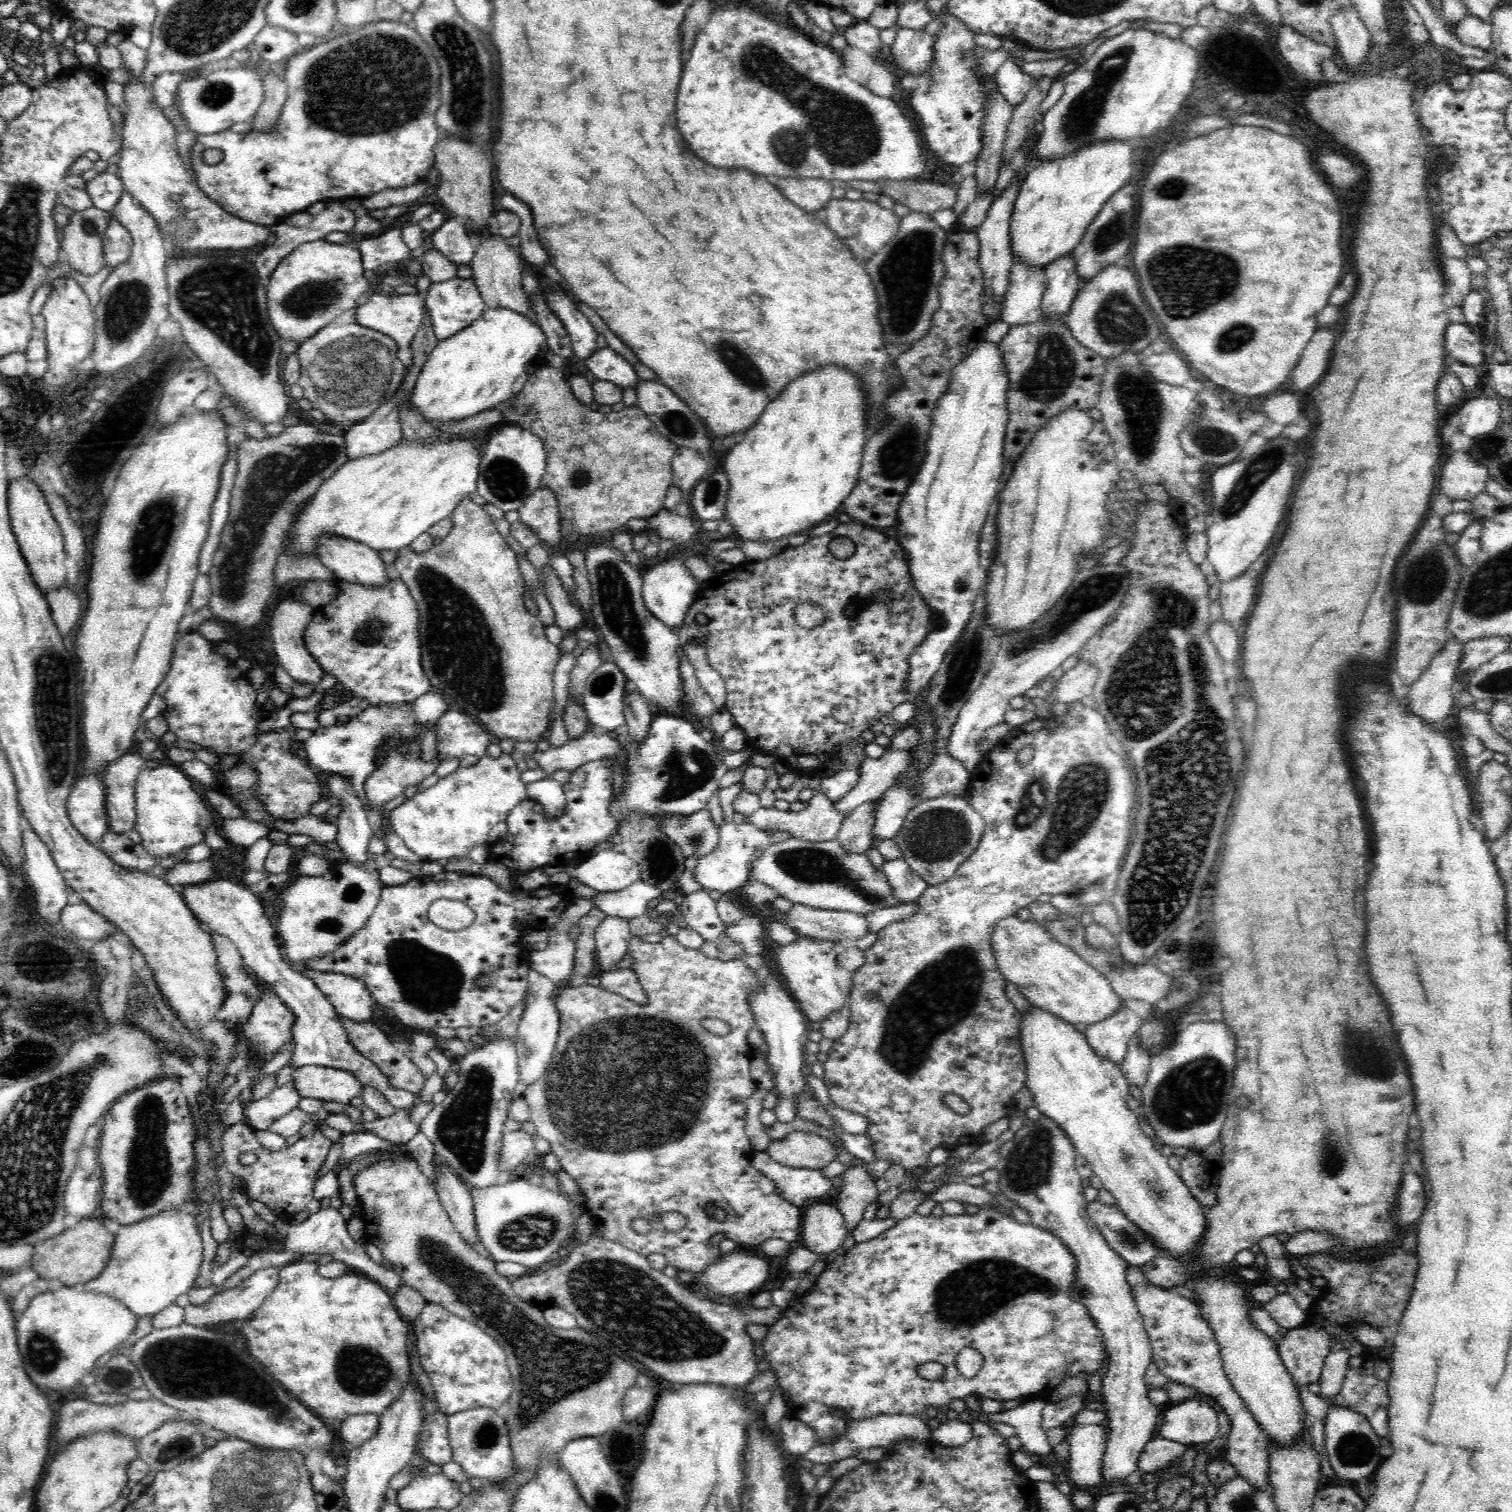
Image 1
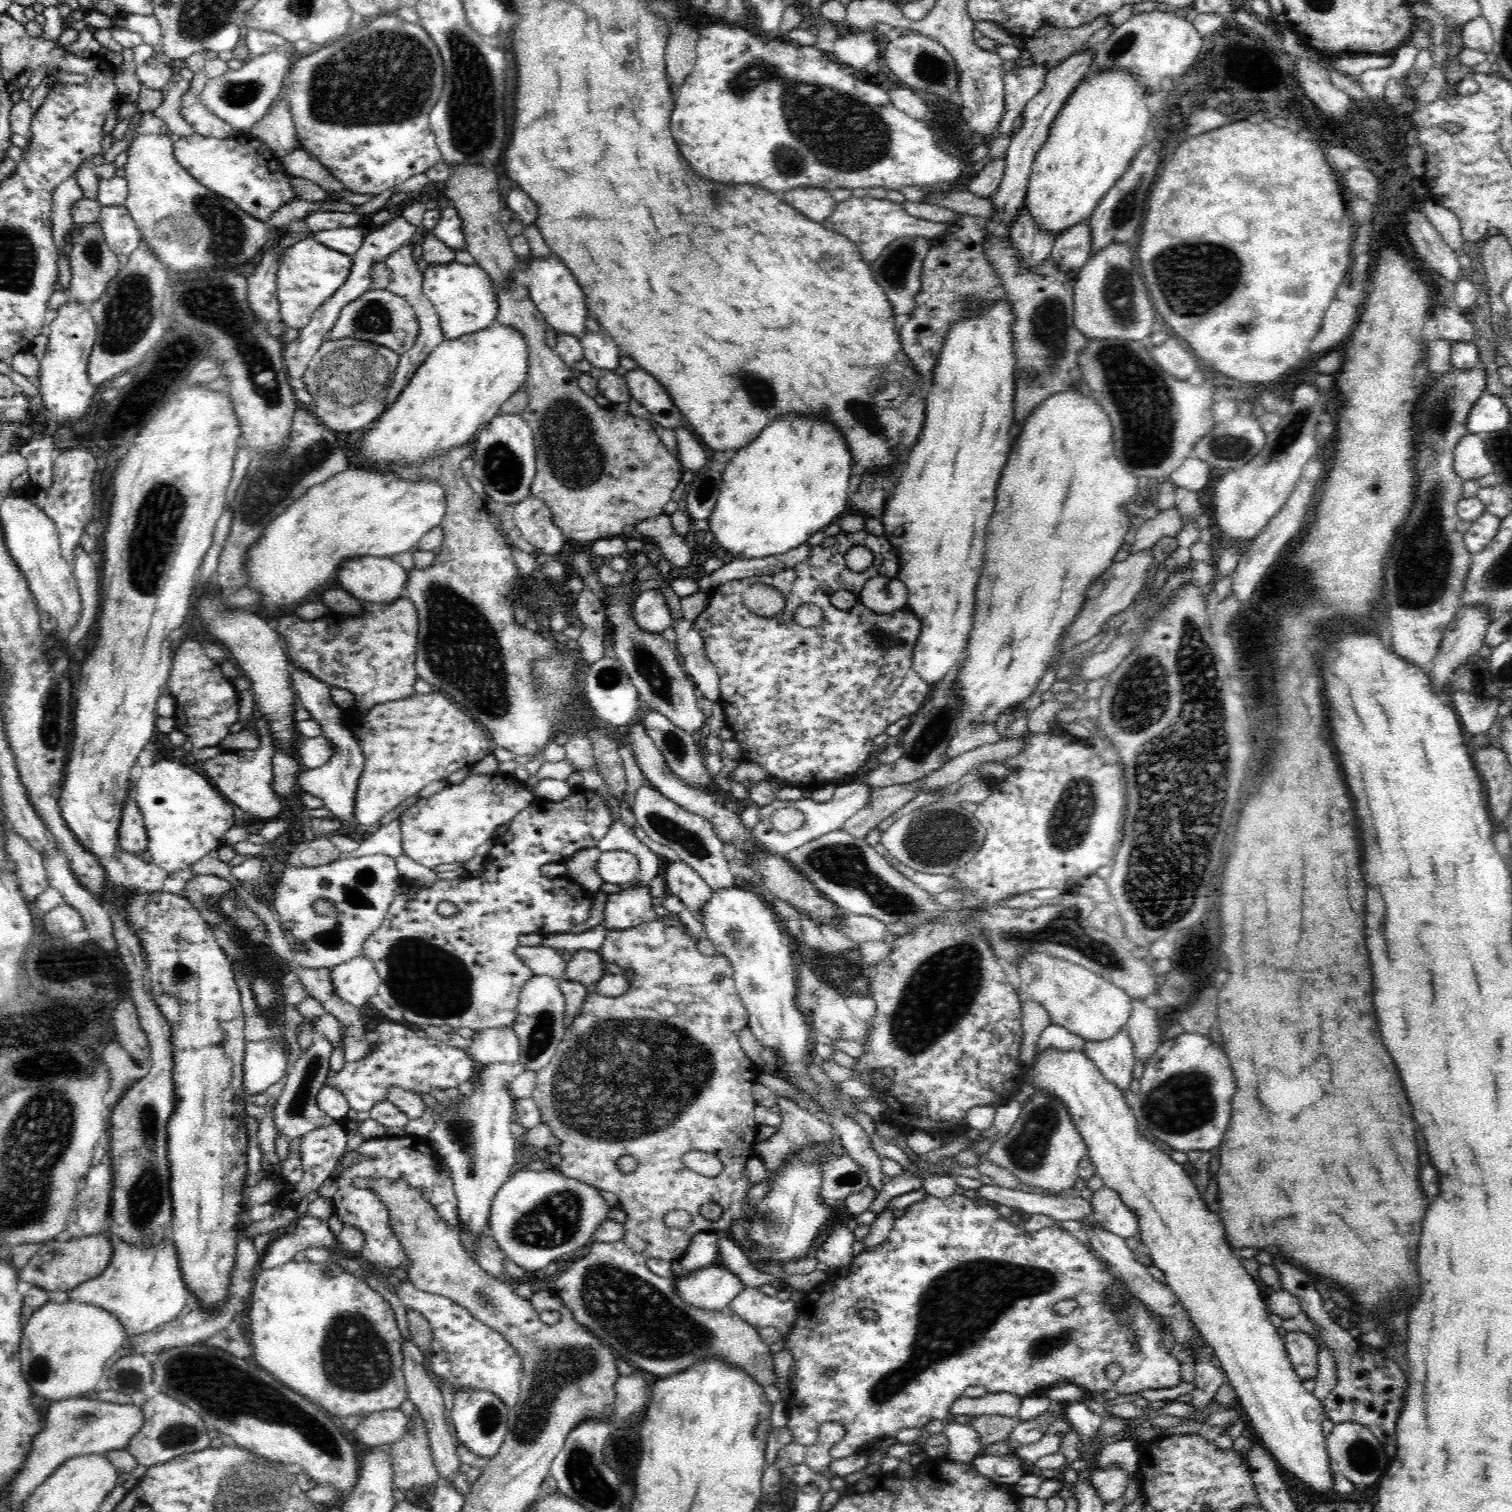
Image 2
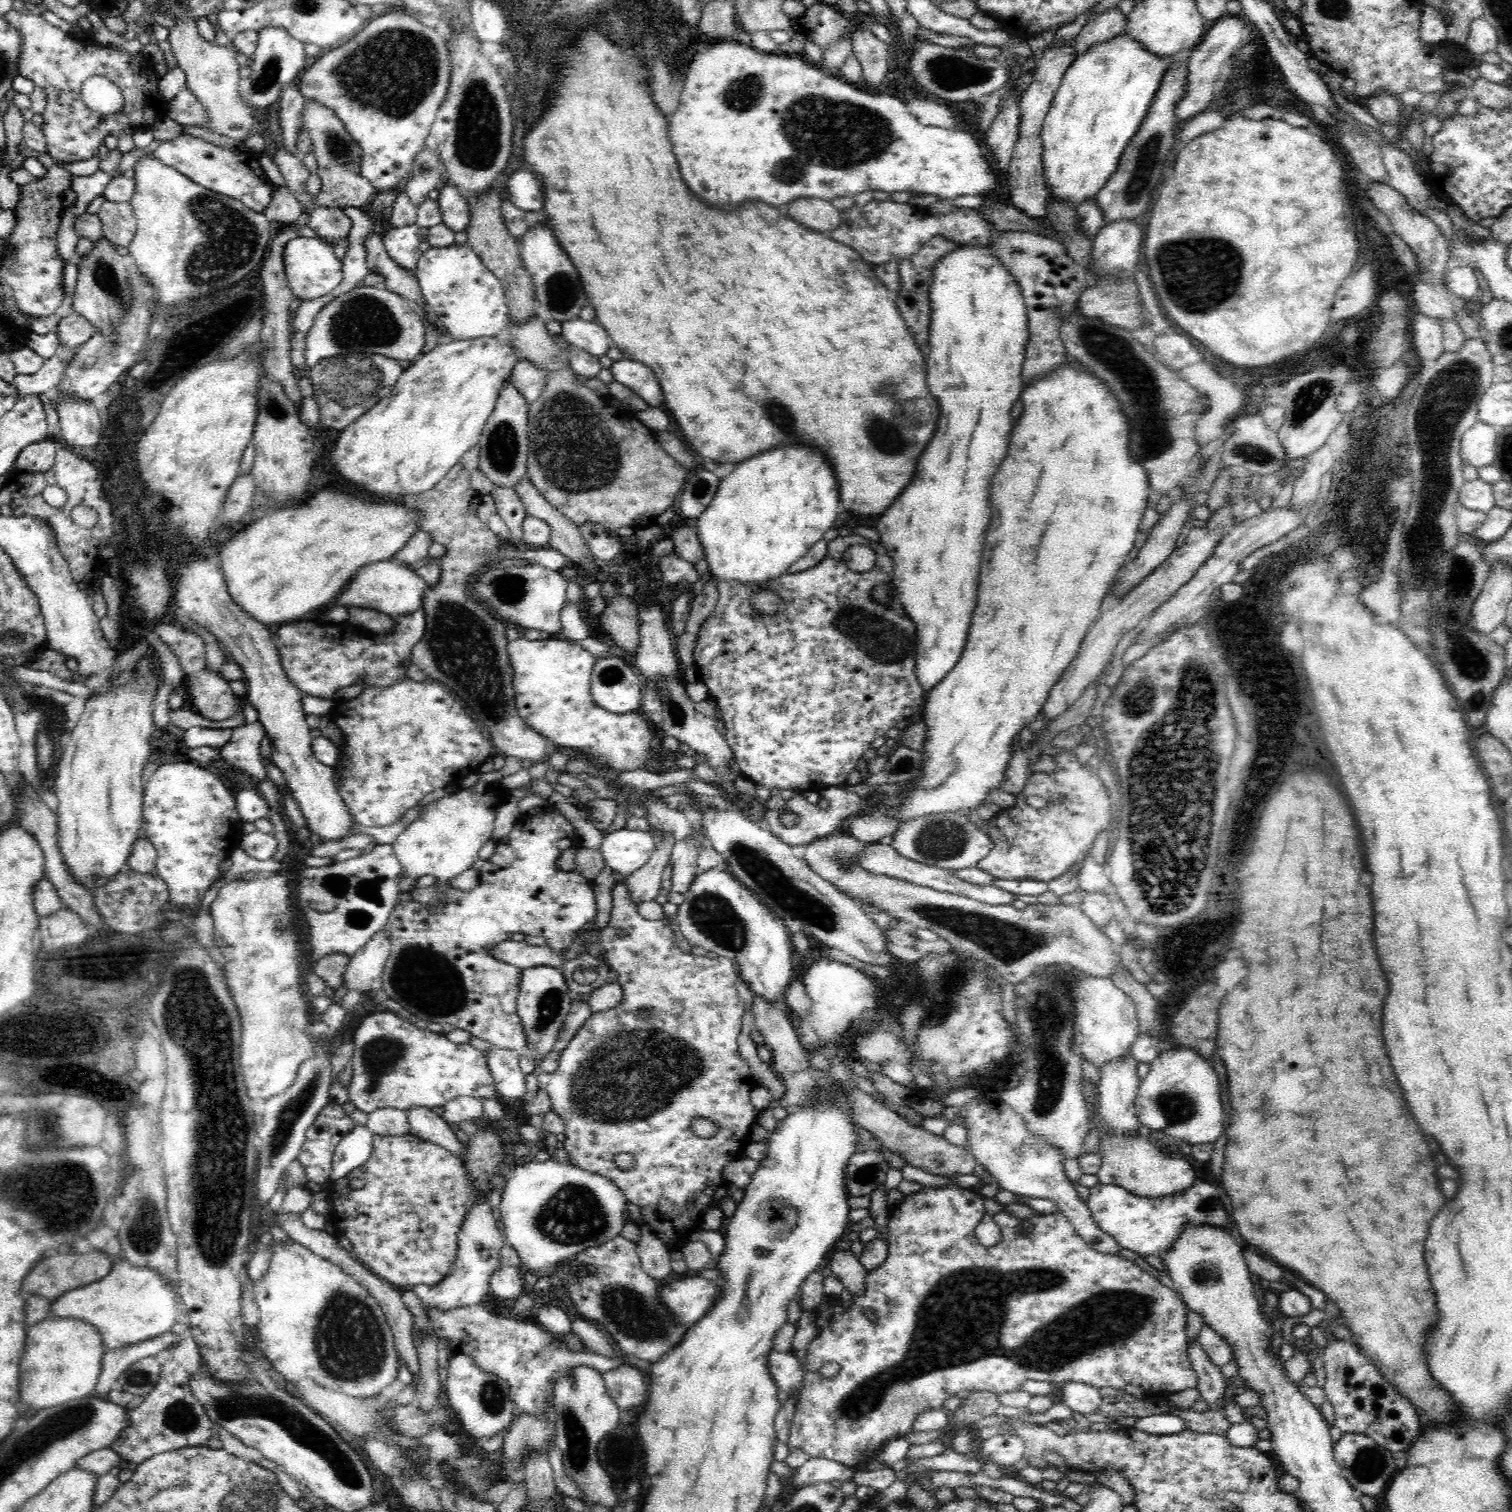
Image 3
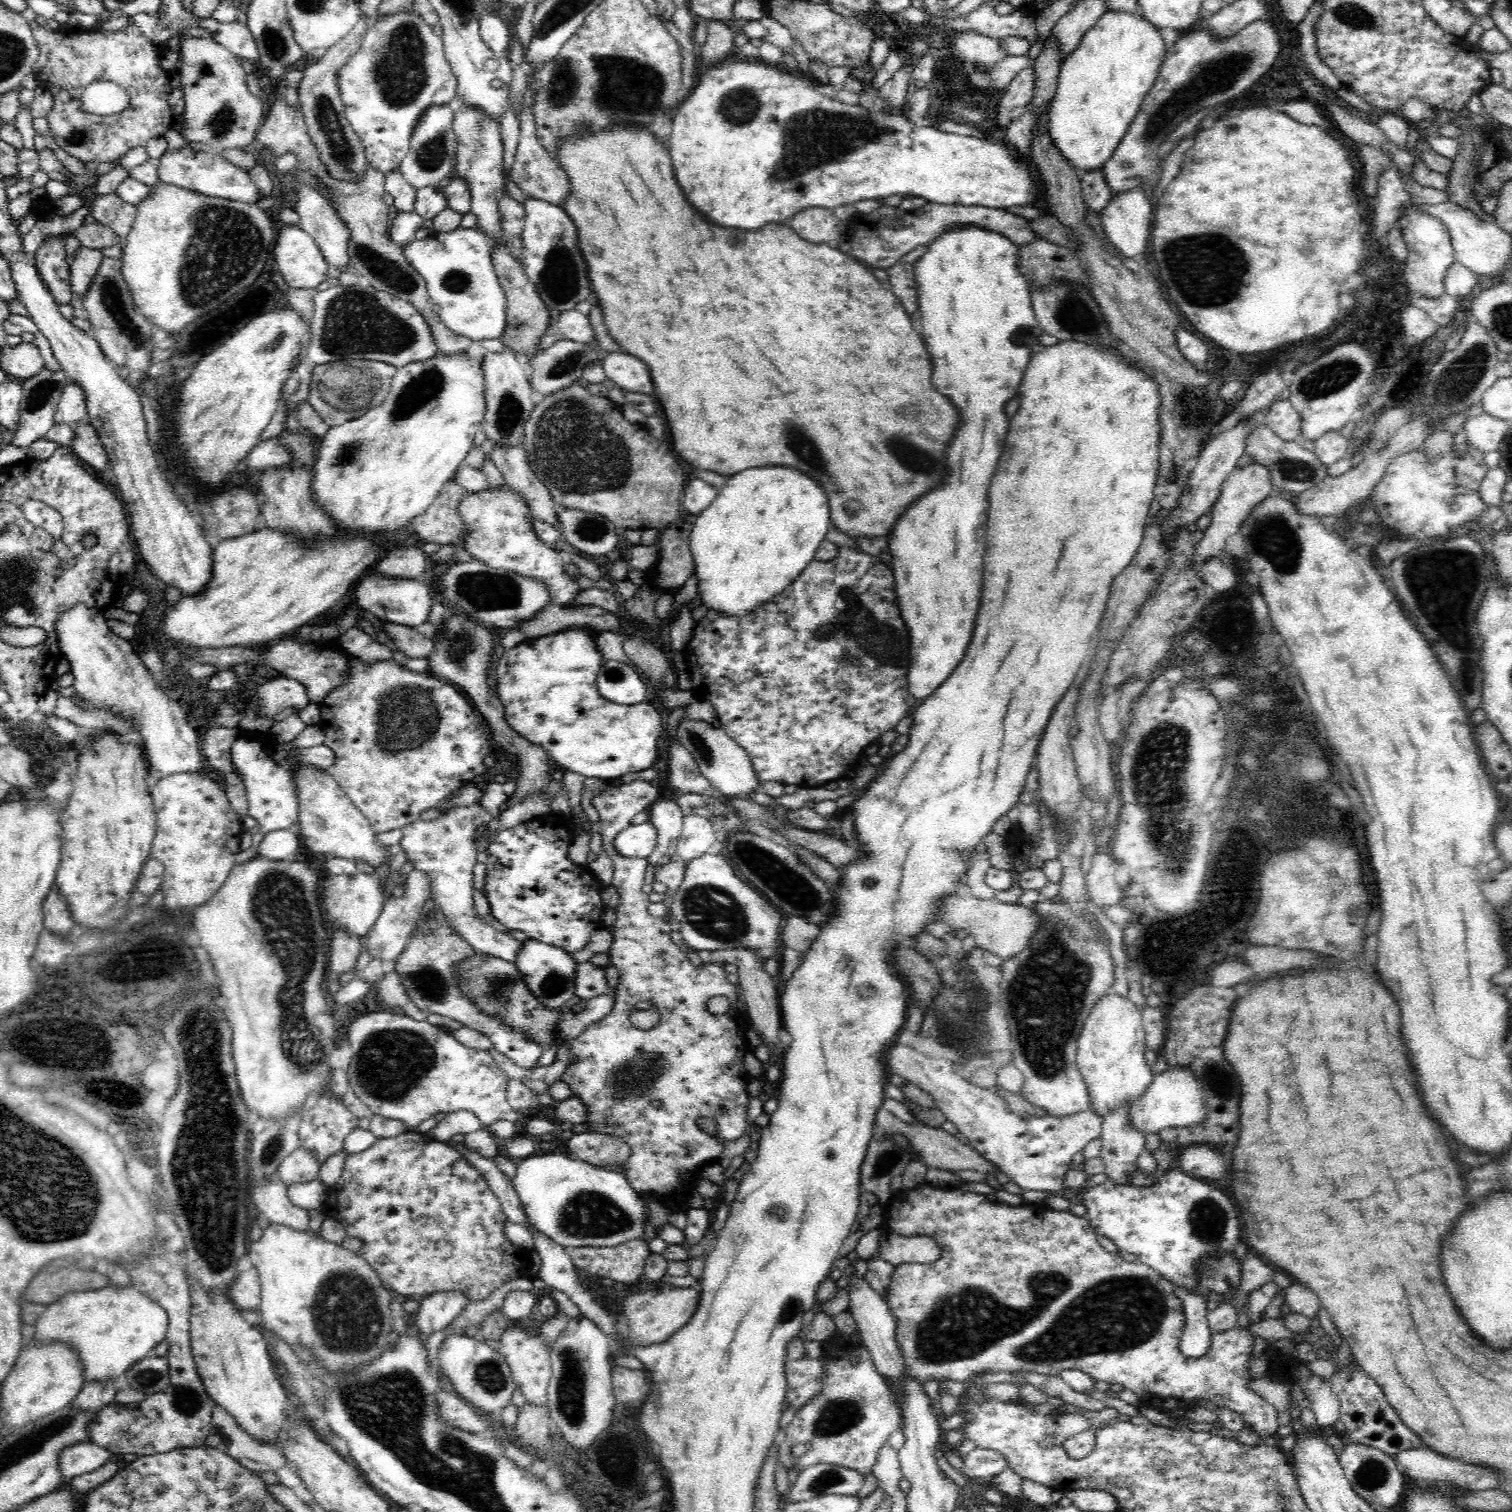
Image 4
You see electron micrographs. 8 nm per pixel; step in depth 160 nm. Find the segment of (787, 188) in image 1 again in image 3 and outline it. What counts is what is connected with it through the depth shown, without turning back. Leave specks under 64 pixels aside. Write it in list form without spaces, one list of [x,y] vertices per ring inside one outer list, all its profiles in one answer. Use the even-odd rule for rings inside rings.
[[[800,198],[785,207],[788,217],[814,232],[828,234],[840,226],[841,212],[830,201],[818,198]]]

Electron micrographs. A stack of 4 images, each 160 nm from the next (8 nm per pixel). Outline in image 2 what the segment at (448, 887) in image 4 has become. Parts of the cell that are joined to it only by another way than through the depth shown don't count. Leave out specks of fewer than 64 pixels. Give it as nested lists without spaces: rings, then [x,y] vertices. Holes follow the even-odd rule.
[[[498,771],[490,774],[470,773],[461,783],[448,782],[442,790],[428,798],[420,797],[416,803],[400,814],[403,854],[412,858],[414,862],[431,869],[440,864],[464,864],[474,858],[478,846],[493,840],[493,832],[498,826],[512,822],[519,812],[534,802],[535,798],[533,792],[525,784],[518,782],[508,773]],[[542,944],[537,946],[521,946],[515,948],[515,955],[533,971],[536,976],[548,975],[562,979],[567,962],[562,958],[562,952]]]

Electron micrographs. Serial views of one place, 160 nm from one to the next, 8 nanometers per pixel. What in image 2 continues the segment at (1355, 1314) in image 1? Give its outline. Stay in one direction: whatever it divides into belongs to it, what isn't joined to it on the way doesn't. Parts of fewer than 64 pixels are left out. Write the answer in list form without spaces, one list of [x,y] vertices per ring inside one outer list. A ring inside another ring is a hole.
[[[1290,1331],[1283,1338],[1296,1375],[1303,1381],[1314,1379],[1319,1372],[1318,1348],[1321,1345],[1316,1336],[1302,1331]]]

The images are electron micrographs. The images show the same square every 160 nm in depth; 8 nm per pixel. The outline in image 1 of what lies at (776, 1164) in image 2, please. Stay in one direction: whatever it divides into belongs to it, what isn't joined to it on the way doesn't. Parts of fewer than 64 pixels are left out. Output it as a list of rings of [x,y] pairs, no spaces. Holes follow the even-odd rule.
[[[794,1130],[782,1140],[773,1140],[766,1153],[779,1164],[791,1168],[826,1168],[836,1160],[833,1143],[820,1134]]]

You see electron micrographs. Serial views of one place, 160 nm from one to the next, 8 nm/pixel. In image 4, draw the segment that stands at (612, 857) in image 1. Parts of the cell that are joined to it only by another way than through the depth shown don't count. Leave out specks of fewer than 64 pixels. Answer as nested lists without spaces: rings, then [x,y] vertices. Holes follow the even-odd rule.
[[[649,821],[631,824],[614,838],[618,853],[633,859],[647,859],[656,848],[658,831]]]

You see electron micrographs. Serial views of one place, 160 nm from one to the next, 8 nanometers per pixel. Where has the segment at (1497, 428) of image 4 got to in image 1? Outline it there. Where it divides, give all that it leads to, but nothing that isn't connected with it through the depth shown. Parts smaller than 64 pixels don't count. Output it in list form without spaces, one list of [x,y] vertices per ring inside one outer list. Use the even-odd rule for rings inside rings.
[[[1454,451],[1441,468],[1438,478],[1438,486],[1442,495],[1449,496],[1453,500],[1474,500],[1481,492],[1485,491],[1486,481],[1490,479],[1488,467],[1474,461],[1474,457],[1468,451]]]

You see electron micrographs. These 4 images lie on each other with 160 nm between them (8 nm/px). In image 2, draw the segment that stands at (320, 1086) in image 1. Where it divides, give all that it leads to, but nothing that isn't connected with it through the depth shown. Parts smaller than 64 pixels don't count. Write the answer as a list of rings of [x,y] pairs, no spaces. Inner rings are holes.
[[[381,1020],[374,1032],[378,1040],[373,1049],[363,1059],[344,1062],[342,1070],[328,1072],[325,1084],[338,1088],[349,1103],[350,1109],[357,1112],[370,1111],[380,1102],[387,1101],[393,1087],[400,1087],[416,1094],[433,1094],[434,1090],[457,1089],[464,1082],[473,1082],[478,1065],[468,1054],[468,1049],[447,1045],[442,1039],[422,1038],[414,1030],[393,1022]]]

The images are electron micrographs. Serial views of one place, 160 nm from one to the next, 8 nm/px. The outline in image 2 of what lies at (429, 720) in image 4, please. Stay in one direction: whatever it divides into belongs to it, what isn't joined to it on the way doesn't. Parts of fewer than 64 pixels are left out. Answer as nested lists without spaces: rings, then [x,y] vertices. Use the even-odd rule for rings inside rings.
[[[436,690],[430,694],[418,691],[414,696],[379,704],[360,714],[353,708],[343,711],[344,722],[354,733],[366,758],[354,805],[357,822],[365,831],[373,830],[390,810],[424,790],[428,784],[436,780],[447,780],[456,770],[464,766],[470,768],[494,752],[495,745],[484,727],[474,717],[470,718],[450,697],[446,698],[446,695],[438,694]]]

